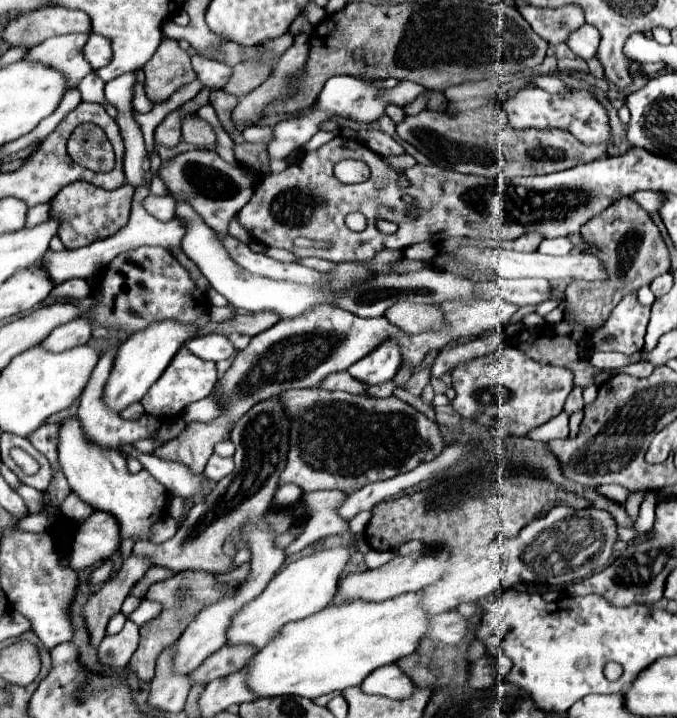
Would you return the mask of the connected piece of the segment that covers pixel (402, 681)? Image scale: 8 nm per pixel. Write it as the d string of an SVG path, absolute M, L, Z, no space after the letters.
M389 664L381 666L379 670L373 670L359 686L365 694L383 694L395 700L407 698L407 694L413 692L413 682L401 672L399 666Z

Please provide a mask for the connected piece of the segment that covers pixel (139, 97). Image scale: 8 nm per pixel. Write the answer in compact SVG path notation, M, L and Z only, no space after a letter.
M135 84L135 94L133 94L133 108L137 112L149 112L153 108L153 104L147 100L145 92L143 92L143 84Z

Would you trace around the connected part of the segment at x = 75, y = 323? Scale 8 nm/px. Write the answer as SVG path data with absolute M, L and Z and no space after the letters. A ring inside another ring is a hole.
M87 318L71 320L69 324L57 326L45 340L41 340L37 346L49 352L63 352L75 346L81 346L91 336L91 322Z

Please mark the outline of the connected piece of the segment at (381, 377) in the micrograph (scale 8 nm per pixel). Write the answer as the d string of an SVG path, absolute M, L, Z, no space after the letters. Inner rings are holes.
M385 340L365 358L349 366L349 374L365 384L383 384L395 378L397 370L401 368L401 362L403 362L403 356L401 356L399 344Z

